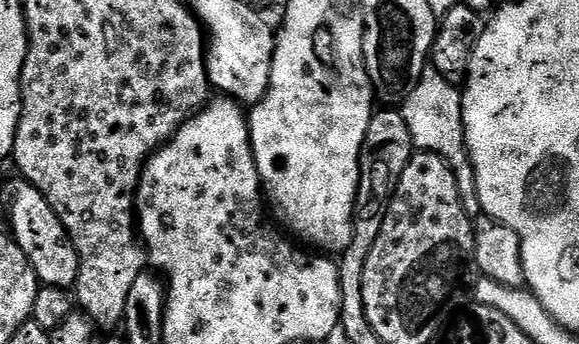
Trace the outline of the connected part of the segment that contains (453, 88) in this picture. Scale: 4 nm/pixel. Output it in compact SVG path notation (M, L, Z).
M426 70L421 81L411 90L411 94L400 105L399 111L407 122L407 130L411 130L414 149L437 154L447 162L455 174L455 182L459 186L459 198L465 203L465 211L473 214L479 208L479 194L473 177L473 167L469 161L469 151L465 145L465 127L463 126L462 89L458 85L447 82L443 74Z

